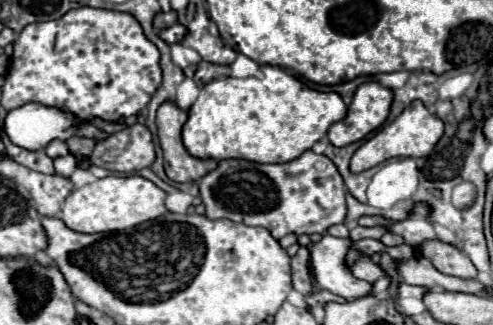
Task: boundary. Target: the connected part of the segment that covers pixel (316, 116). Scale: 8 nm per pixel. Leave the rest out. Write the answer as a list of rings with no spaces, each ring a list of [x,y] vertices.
[[[264,65],[258,77],[222,77],[206,83],[188,111],[182,141],[200,159],[246,159],[254,163],[288,163],[320,141],[330,125],[346,117],[346,103],[334,91],[322,93],[286,73]]]

